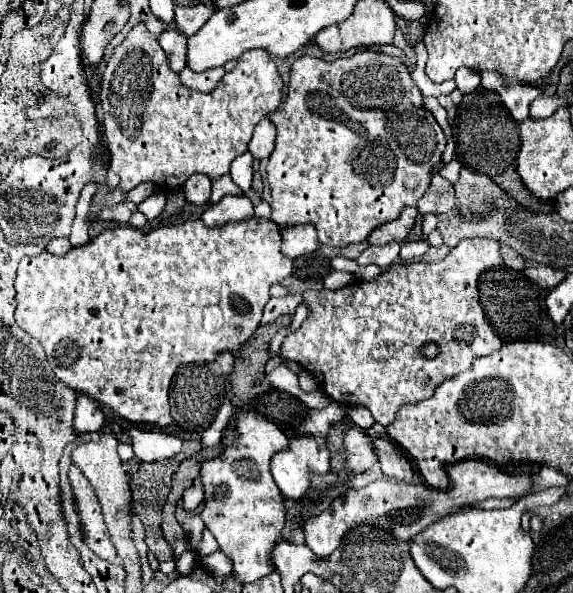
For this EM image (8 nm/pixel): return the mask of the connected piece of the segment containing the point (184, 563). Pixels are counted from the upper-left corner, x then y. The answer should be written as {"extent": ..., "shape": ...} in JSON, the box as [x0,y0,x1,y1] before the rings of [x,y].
{"extent":[176,551,192,575],"shape":[[[184,551],[176,563],[176,569],[182,573],[182,575],[188,575],[192,571],[192,551]]]}

